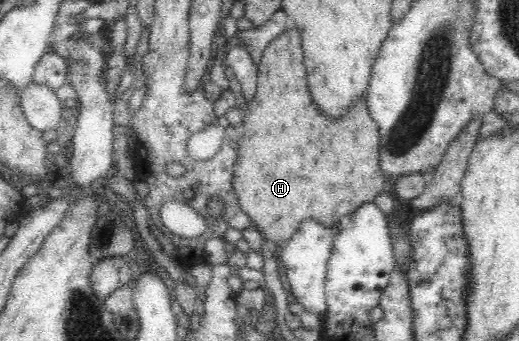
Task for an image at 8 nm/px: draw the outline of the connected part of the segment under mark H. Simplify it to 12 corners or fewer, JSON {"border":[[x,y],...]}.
{"border":[[292,23],[269,43],[232,185],[265,241],[389,189],[366,99],[325,118]]}

